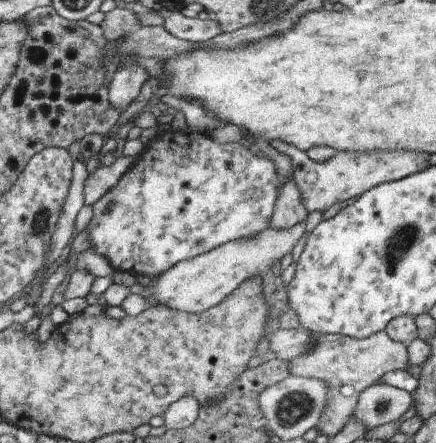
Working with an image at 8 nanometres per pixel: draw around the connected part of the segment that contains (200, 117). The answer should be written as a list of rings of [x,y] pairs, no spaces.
[[[165,94],[160,98],[160,102],[172,107],[176,112],[180,112],[184,118],[190,132],[210,131],[215,128],[224,127],[228,123],[223,123],[215,119],[211,112],[203,111],[196,103],[187,102],[181,98]]]

